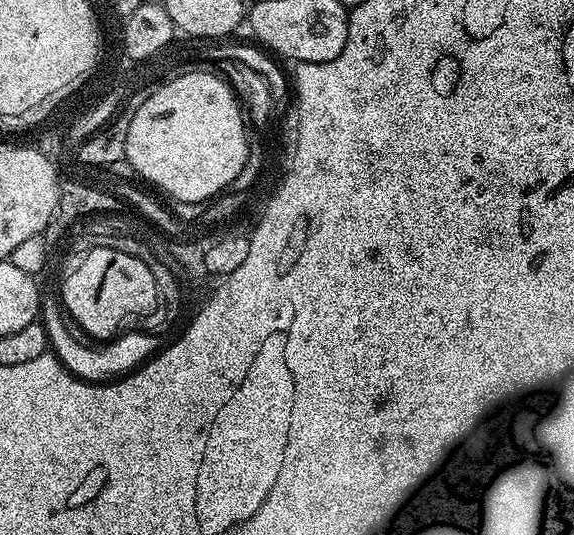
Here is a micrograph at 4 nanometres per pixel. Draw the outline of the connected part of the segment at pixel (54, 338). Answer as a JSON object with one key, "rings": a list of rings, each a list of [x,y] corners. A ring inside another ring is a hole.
{"rings":[[[47,290],[40,294],[40,318],[43,327],[46,329],[48,346],[52,349],[52,352],[58,356],[63,366],[72,375],[87,382],[106,382],[128,374],[152,358],[163,345],[163,341],[160,341],[155,335],[149,333],[127,333],[123,337],[121,337],[122,335],[116,336],[108,342],[108,345],[102,346],[105,347],[103,349],[97,348],[100,347],[97,345],[89,347],[69,331],[65,323],[66,318],[61,308],[60,298]]]}

